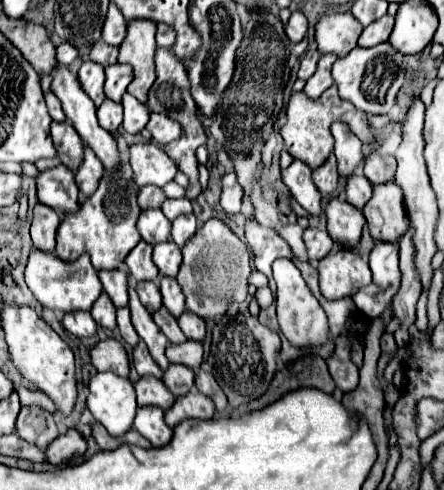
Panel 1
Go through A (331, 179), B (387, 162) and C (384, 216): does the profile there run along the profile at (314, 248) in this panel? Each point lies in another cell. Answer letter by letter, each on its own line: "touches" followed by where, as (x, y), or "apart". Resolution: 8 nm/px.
A: apart
B: apart
C: apart

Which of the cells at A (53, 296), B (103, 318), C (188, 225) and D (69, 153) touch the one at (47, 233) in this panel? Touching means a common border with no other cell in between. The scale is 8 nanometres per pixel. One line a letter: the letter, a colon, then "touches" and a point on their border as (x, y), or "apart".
A: touches (44, 251)
B: apart
C: apart
D: apart

